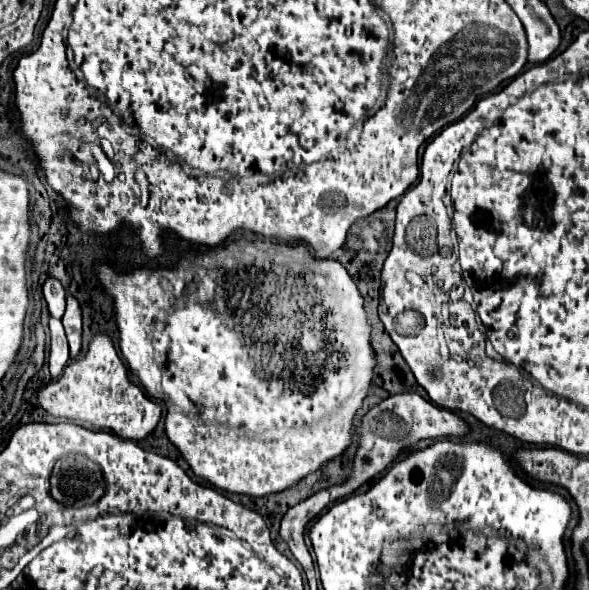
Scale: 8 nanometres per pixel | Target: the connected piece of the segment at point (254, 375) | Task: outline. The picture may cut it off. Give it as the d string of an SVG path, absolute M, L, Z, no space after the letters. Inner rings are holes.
M235 240L219 248L201 250L201 252L189 252L181 258L179 268L175 270L133 270L129 274L115 272L113 266L103 264L97 266L97 276L109 296L115 300L115 318L119 328L119 348L123 352L123 358L127 360L131 372L139 376L139 382L145 386L145 390L167 404L167 418L165 418L165 432L169 440L181 450L183 458L189 462L191 470L209 480L213 486L237 492L237 494L249 494L249 496L265 496L271 492L281 492L289 486L293 486L297 480L305 478L309 472L319 470L323 462L339 456L351 442L353 442L353 416L361 408L363 398L367 396L375 358L373 350L369 346L369 326L365 318L363 298L349 276L349 272L337 262L337 260L315 260L307 246L287 246L287 244L273 244L273 242L247 242L247 240ZM169 276L179 276L185 280L185 288L173 286Z

